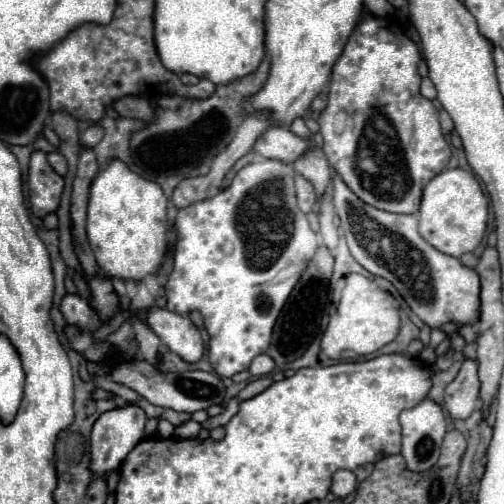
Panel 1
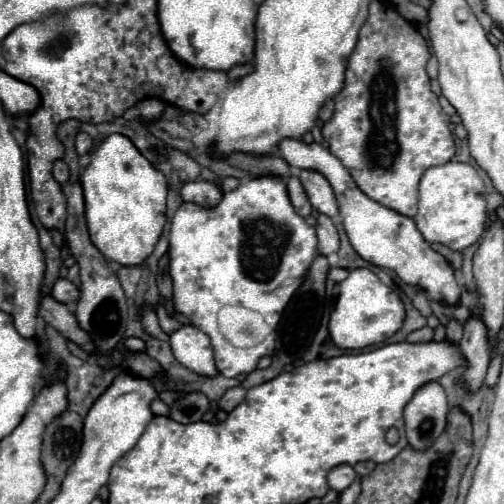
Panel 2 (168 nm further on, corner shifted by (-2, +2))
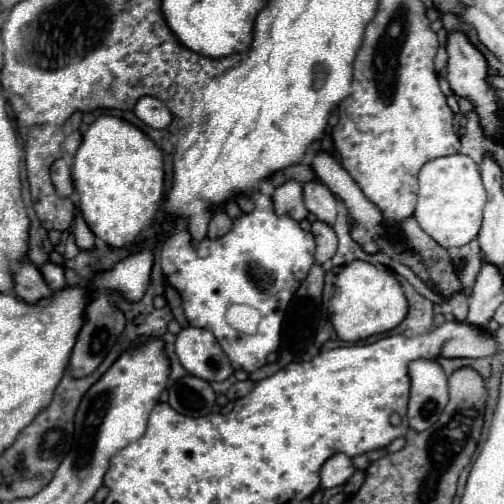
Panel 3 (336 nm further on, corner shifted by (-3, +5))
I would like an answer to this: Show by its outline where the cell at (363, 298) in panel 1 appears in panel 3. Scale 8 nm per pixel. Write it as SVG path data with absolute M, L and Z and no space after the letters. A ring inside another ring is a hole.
M362 260L347 264L335 280L335 296L331 298L331 322L337 336L345 342L365 340L373 334L393 330L407 316L407 298L397 278L382 265Z

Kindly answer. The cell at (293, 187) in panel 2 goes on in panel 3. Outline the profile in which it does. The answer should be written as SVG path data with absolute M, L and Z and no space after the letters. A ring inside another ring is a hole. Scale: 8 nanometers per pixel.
M287 180L273 192L273 206L277 214L289 214L293 220L303 220L309 212L303 204L303 188L297 180Z

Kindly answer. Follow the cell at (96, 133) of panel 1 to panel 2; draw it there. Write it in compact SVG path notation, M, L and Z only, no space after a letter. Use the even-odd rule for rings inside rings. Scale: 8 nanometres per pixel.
M80 131L78 137L76 137L76 151L78 151L78 155L88 155L92 151L92 147L94 147L94 141L86 133Z

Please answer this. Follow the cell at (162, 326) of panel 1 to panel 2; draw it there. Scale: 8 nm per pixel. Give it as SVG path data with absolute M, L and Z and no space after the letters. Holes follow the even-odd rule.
M182 325L180 329L176 329L170 335L170 347L178 363L188 367L190 371L204 377L214 377L218 373L210 339L194 325Z

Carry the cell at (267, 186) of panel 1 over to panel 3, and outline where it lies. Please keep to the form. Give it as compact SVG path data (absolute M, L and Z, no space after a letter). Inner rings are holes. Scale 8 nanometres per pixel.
M255 192L251 198L255 202L255 210L251 214L241 214L229 234L217 240L205 238L195 248L189 240L191 236L187 232L187 222L177 220L175 232L161 248L163 274L167 282L181 294L189 324L211 330L233 362L233 368L247 372L265 366L267 356L279 346L279 332L287 304L299 288L299 284L287 282L303 282L309 268L315 264L313 236L309 232L303 234L297 220L289 216L275 216L269 196ZM227 304L249 304L257 308L261 314L257 334L247 336L233 330L225 320L225 312L229 308Z

